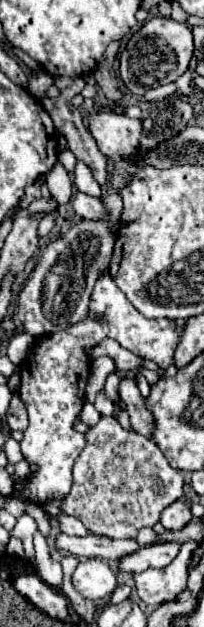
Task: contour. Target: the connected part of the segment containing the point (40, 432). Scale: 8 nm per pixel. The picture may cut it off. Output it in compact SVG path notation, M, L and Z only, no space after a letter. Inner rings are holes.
M106 272L98 278L92 296L88 318L54 334L36 338L28 358L20 364L20 398L28 410L30 424L20 442L22 456L36 470L24 480L24 500L44 506L50 500L64 500L72 488L72 466L84 450L84 434L74 424L80 420L86 386L92 374L90 350L102 340L112 338L122 348L144 360L152 360L166 370L174 364L174 350L180 342L180 328L170 318L144 318L116 286ZM100 318L100 320L98 320Z

